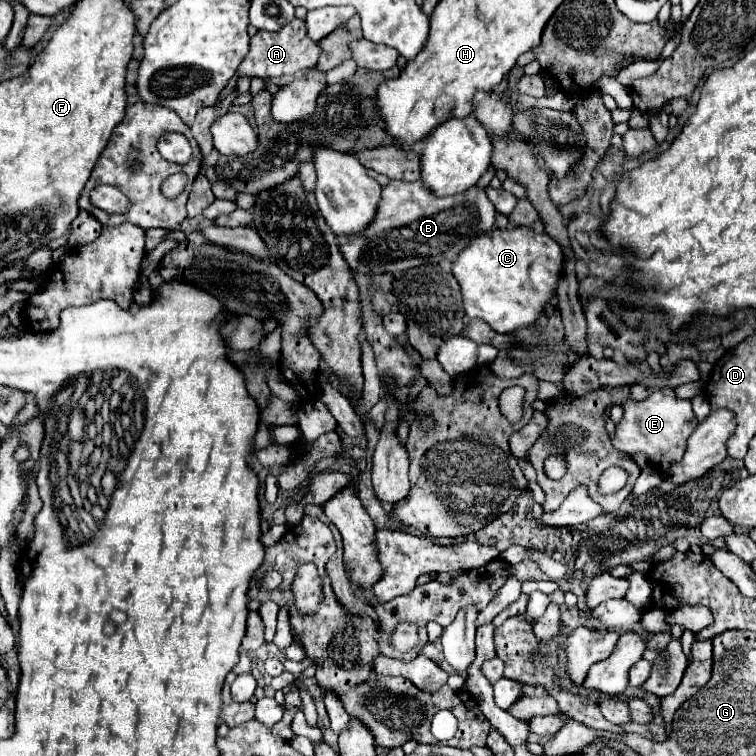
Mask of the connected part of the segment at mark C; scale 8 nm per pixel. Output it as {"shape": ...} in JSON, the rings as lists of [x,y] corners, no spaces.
{"shape":[[[493,227],[487,233],[477,233],[477,237],[459,253],[459,257],[453,261],[453,275],[457,283],[461,285],[461,295],[463,295],[463,305],[467,319],[483,319],[485,323],[491,325],[497,333],[509,333],[519,327],[531,327],[539,317],[551,315],[553,307],[549,305],[551,301],[551,289],[557,287],[561,279],[561,269],[563,269],[563,253],[559,245],[545,233],[535,233],[529,227],[515,227],[515,229],[497,229]]]}

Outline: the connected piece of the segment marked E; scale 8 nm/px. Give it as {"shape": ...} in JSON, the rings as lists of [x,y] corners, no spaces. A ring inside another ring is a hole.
{"shape":[[[671,387],[653,389],[653,393],[641,403],[627,399],[623,405],[623,411],[625,415],[617,425],[617,431],[615,431],[615,437],[611,437],[611,443],[625,453],[635,453],[635,451],[645,453],[655,471],[659,471],[659,463],[661,463],[661,471],[667,471],[667,467],[673,461],[679,461],[683,457],[687,447],[687,437],[695,431],[699,423],[691,409],[691,401],[677,399]]]}

